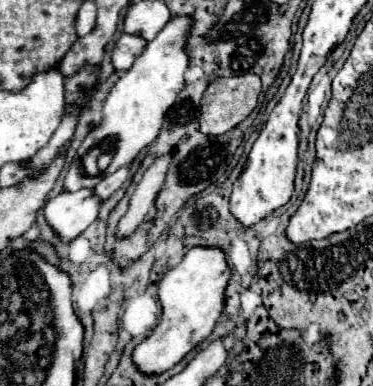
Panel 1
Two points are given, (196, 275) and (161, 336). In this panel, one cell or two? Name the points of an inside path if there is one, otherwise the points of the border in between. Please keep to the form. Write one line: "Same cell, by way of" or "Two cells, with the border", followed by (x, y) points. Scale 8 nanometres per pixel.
Same cell, by way of (190, 321)

